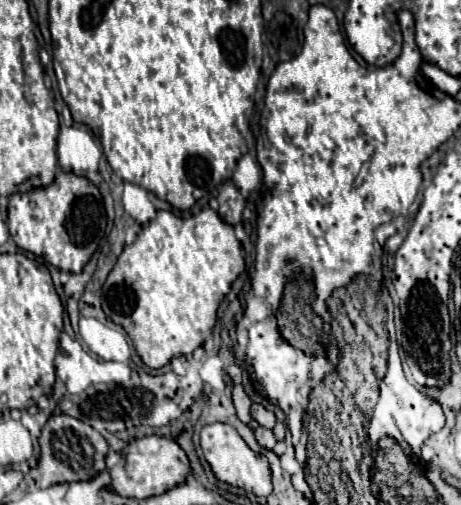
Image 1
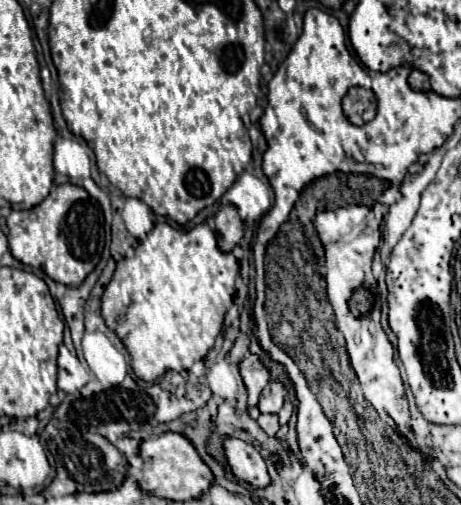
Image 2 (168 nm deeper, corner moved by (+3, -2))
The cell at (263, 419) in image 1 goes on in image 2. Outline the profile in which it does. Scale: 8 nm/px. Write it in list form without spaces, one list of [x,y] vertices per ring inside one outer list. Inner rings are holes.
[[[269,380],[267,388],[263,390],[263,394],[259,398],[259,410],[263,414],[267,414],[267,412],[273,412],[273,414],[279,412],[283,402],[285,402],[285,396],[287,396],[285,386],[281,382],[277,382],[277,380]]]

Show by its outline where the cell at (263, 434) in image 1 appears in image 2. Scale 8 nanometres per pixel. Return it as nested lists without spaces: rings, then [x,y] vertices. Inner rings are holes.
[[[261,414],[257,422],[259,422],[259,426],[261,426],[267,434],[271,434],[271,436],[275,436],[275,434],[279,432],[279,428],[281,428],[277,414]]]

